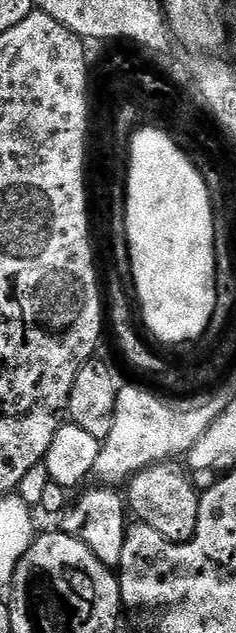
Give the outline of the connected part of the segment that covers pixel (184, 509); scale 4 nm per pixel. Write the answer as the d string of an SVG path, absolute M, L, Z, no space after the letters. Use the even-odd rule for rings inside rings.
M175 462L154 464L132 476L125 488L125 500L142 523L153 526L166 540L190 540L197 530L200 493L186 475L179 473L177 465Z

